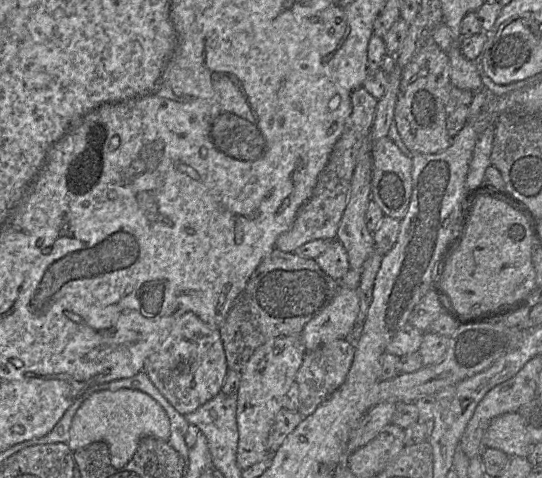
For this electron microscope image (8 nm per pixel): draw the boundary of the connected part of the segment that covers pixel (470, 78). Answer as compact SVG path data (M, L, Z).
M455 45L447 53L450 60L450 80L453 87L472 92L484 88L478 61L467 59L460 48L456 48Z

